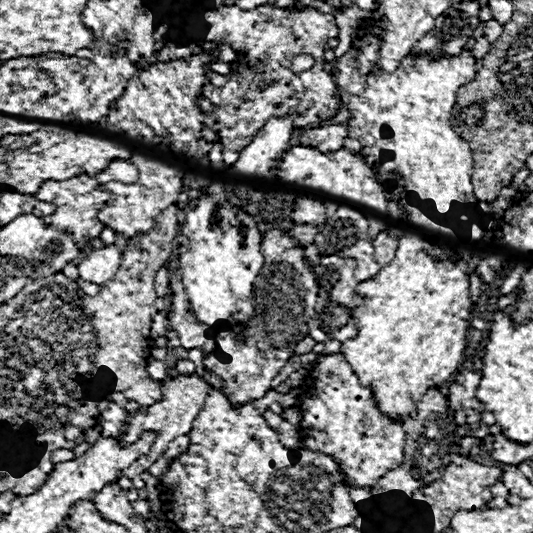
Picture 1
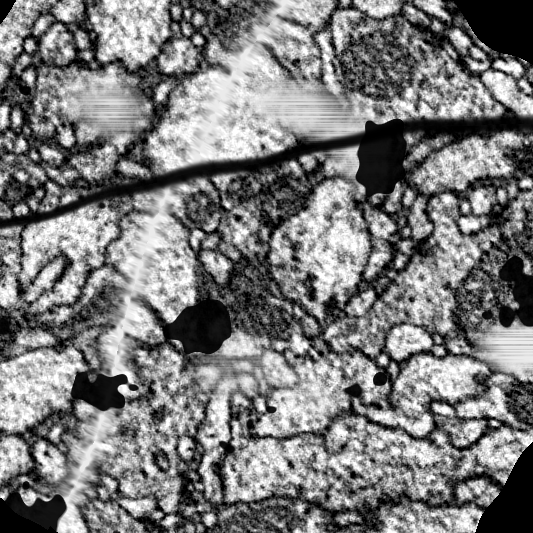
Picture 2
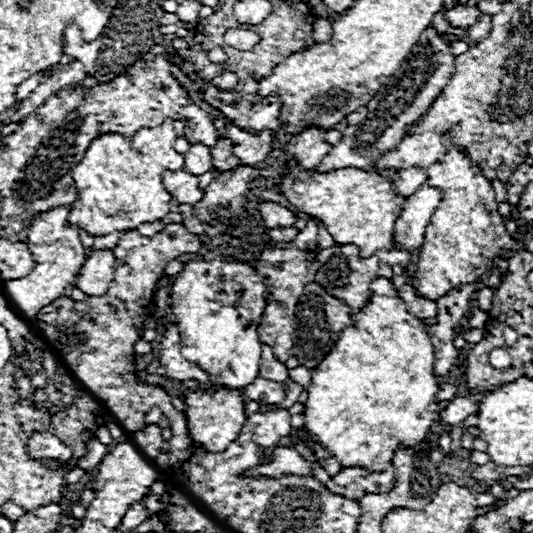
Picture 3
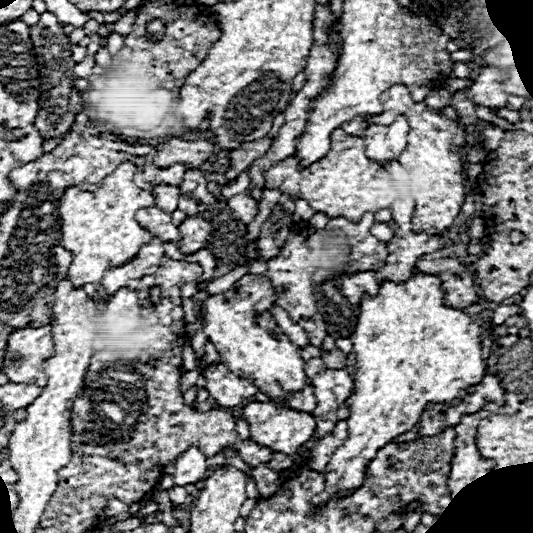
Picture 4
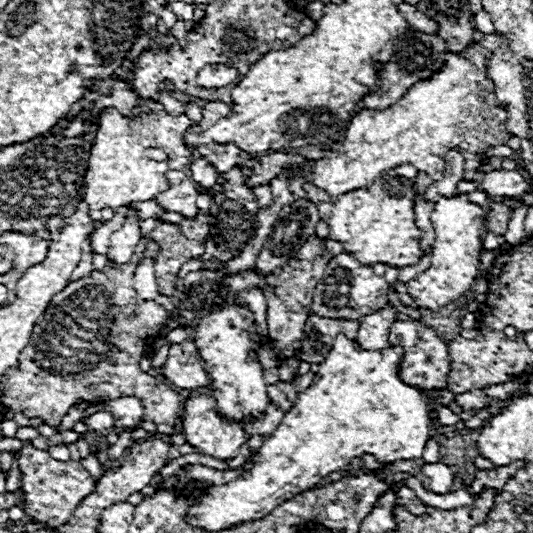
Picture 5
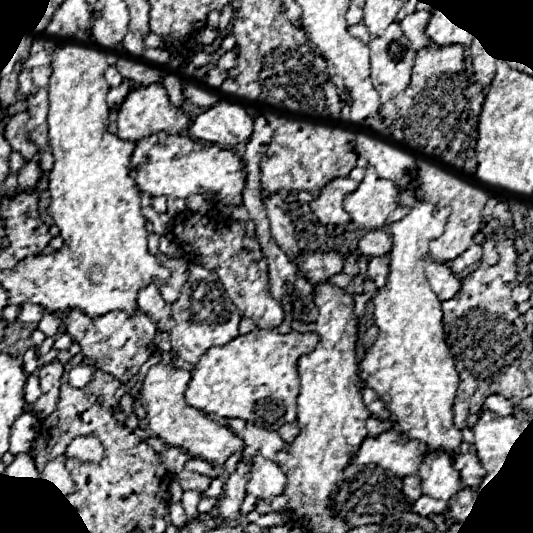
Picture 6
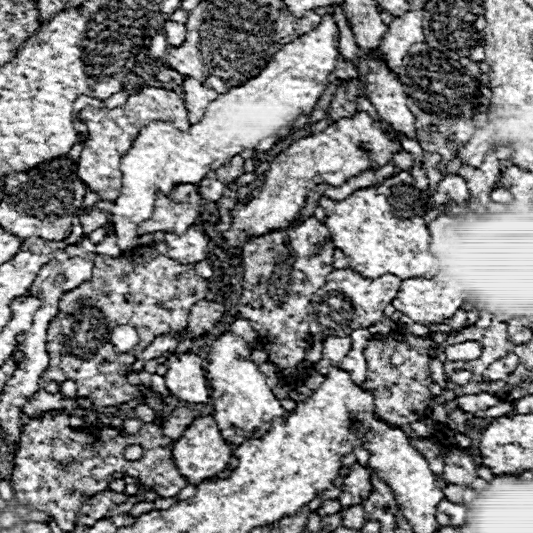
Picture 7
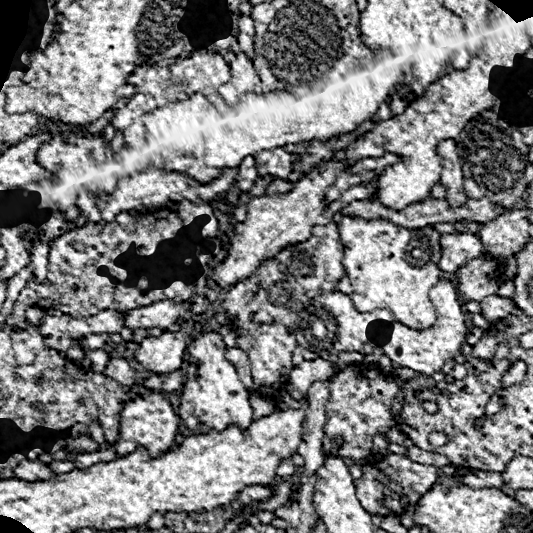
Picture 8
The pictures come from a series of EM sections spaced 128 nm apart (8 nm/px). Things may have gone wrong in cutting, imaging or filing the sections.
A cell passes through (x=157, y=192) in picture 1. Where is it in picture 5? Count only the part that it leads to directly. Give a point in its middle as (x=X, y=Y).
(x=118, y=172)

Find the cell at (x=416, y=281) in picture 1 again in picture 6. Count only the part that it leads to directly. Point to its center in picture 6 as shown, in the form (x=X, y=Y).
(x=102, y=262)

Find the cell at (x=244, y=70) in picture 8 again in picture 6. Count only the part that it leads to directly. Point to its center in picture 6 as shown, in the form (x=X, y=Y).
(x=445, y=283)

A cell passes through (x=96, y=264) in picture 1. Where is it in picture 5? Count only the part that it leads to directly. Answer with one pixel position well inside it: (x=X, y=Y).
(x=123, y=243)

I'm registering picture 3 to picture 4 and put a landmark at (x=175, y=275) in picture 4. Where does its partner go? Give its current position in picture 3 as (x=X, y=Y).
(x=172, y=246)

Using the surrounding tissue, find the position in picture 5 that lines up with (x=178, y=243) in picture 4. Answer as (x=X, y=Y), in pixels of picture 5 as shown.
(x=194, y=211)

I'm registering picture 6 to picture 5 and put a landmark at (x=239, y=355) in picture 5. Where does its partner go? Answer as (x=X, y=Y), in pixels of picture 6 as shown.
(x=209, y=183)

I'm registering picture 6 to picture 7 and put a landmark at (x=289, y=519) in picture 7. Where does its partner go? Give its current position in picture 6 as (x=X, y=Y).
(x=38, y=155)

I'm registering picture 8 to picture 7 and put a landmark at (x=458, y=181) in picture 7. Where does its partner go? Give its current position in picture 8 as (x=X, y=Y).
(x=481, y=241)

